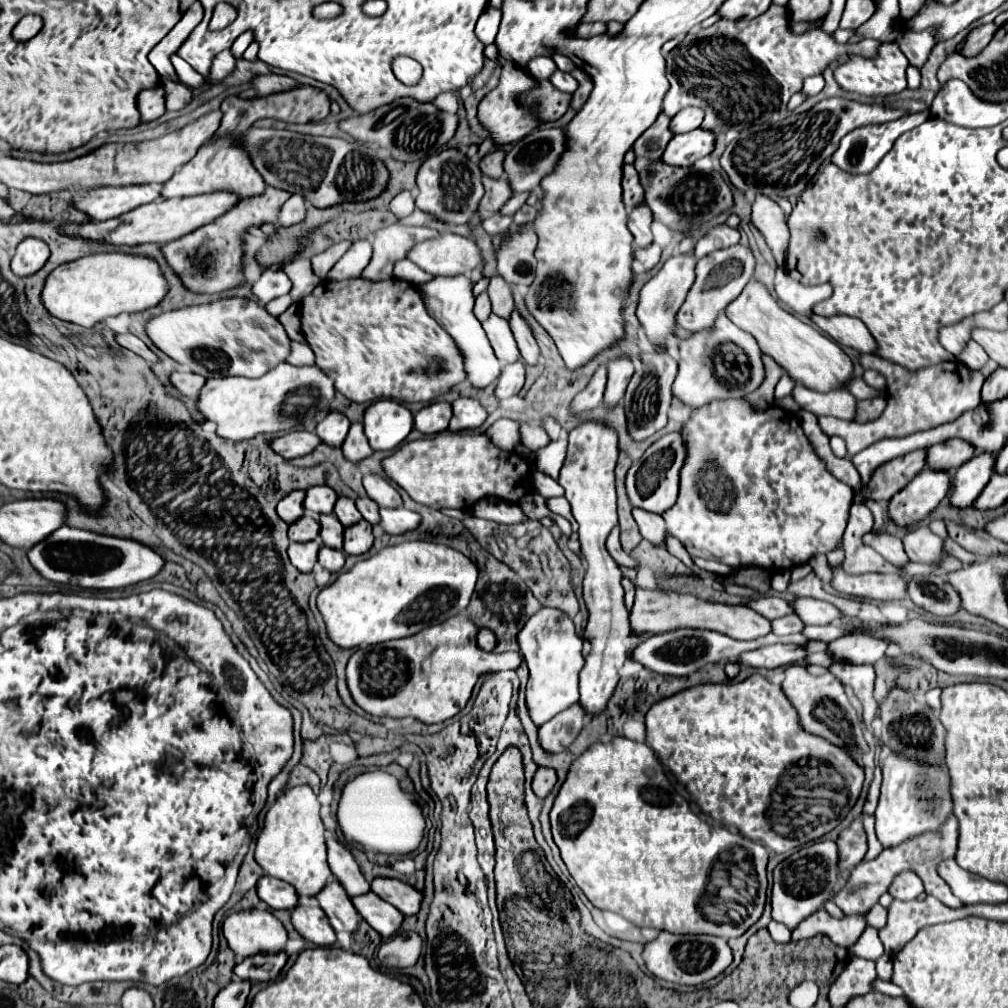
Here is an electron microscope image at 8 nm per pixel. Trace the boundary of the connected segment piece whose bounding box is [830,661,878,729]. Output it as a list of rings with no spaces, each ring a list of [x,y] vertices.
[[[834,663],[830,671],[848,687],[852,687],[854,695],[860,699],[864,707],[864,725],[872,729],[872,721],[878,713],[878,703],[872,695],[874,691],[874,667],[872,665],[852,665],[852,663]]]

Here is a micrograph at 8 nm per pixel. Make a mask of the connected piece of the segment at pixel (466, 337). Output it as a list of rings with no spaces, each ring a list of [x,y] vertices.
[[[454,275],[454,277],[434,277],[432,281],[418,285],[420,295],[428,307],[428,313],[448,331],[452,333],[454,341],[460,345],[460,351],[464,355],[464,363],[468,369],[468,381],[474,387],[486,387],[490,383],[496,383],[498,375],[502,373],[502,365],[494,355],[494,349],[482,329],[482,323],[474,315],[474,293],[472,293],[472,279],[466,275]]]

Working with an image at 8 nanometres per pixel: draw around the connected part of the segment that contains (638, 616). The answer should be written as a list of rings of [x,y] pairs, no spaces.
[[[636,589],[636,603],[630,611],[630,623],[632,633],[638,635],[650,635],[650,633],[664,633],[672,631],[676,627],[696,627],[696,629],[710,629],[724,633],[738,641],[752,641],[758,637],[766,637],[772,633],[772,625],[766,617],[756,613],[754,609],[748,609],[746,605],[720,605],[702,601],[692,595],[678,595],[678,593],[666,593],[662,589]]]

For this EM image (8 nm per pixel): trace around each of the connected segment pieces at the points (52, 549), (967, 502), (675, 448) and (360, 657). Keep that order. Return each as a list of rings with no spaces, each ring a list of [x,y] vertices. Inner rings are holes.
[[[74,527],[58,529],[52,537],[40,541],[40,545],[34,545],[32,551],[28,551],[28,559],[42,577],[54,583],[70,583],[88,589],[118,589],[134,585],[154,577],[164,567],[164,559],[140,541],[100,535]]]
[[[974,455],[970,461],[966,461],[952,477],[950,505],[956,509],[970,507],[986,487],[992,473],[994,473],[992,455]]]
[[[670,433],[652,443],[646,453],[632,463],[626,473],[626,493],[634,507],[644,509],[648,513],[662,515],[666,513],[678,499],[678,473],[684,465],[684,445],[680,433]]]
[[[456,615],[448,621],[422,629],[404,639],[392,639],[378,645],[362,645],[350,657],[346,667],[348,689],[354,701],[370,715],[416,717],[422,723],[442,723],[460,713],[480,675],[492,671],[516,669],[522,663],[520,653],[488,653],[476,643],[478,625],[468,615]],[[398,693],[398,695],[396,695]],[[382,697],[382,699],[370,699]]]

